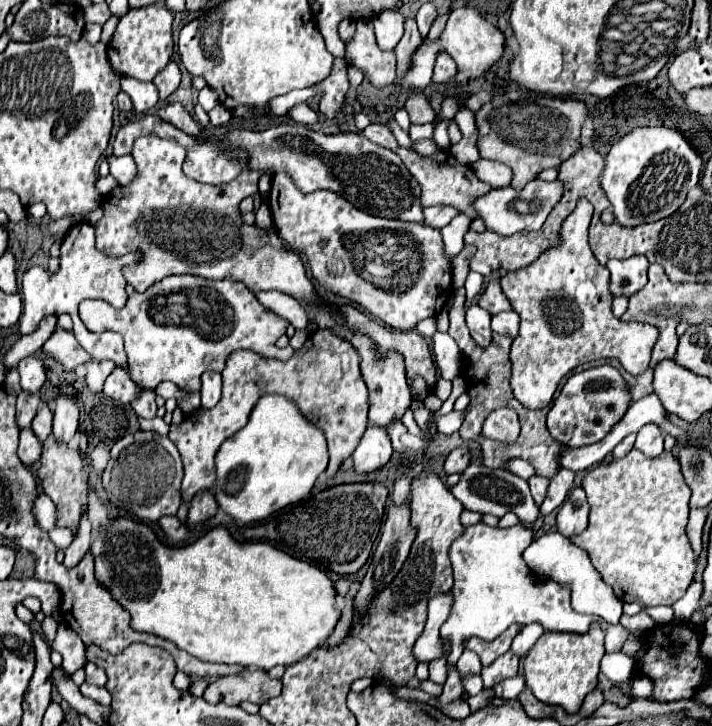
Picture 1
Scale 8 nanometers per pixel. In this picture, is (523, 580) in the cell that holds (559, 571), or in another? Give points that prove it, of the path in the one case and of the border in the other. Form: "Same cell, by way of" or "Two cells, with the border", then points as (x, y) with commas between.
Two cells, with the border (525, 560), (532, 573), (544, 579), (555, 580), (556, 583), (564, 584), (564, 587), (569, 589)

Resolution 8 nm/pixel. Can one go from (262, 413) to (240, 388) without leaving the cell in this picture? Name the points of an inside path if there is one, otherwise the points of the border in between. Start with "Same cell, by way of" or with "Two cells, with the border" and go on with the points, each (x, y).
Two cells, with the border (230, 437), (247, 425), (249, 416), (257, 400), (261, 399), (261, 396), (266, 396), (267, 394), (286, 396), (297, 405), (297, 408), (302, 413)

